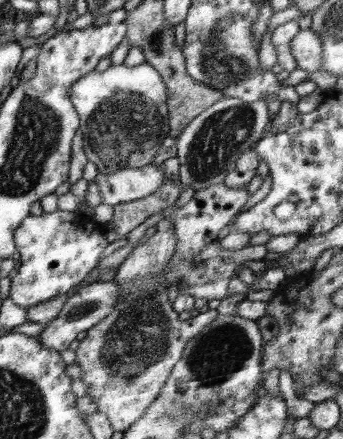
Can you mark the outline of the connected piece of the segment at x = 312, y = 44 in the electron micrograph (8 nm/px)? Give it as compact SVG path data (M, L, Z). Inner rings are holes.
M299 30L295 38L291 40L291 50L296 58L297 68L302 68L308 72L322 70L322 41L319 34L316 34L313 30Z

